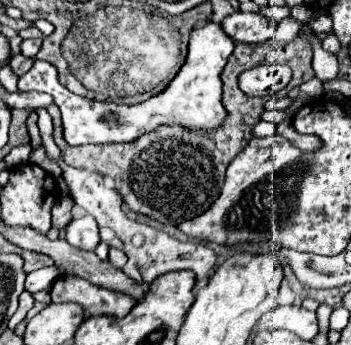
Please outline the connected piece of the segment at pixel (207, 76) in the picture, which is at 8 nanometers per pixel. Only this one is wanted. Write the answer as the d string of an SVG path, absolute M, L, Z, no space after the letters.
M205 23L191 31L189 51L183 67L175 79L157 95L135 105L119 105L111 101L87 99L65 89L57 79L57 69L51 63L35 59L33 67L19 77L19 91L43 91L53 95L55 105L63 117L65 141L107 141L107 143L129 143L153 131L161 125L179 125L187 131L215 131L223 125L227 111L221 103L221 79L219 73L225 67L235 43L221 31L219 23Z

